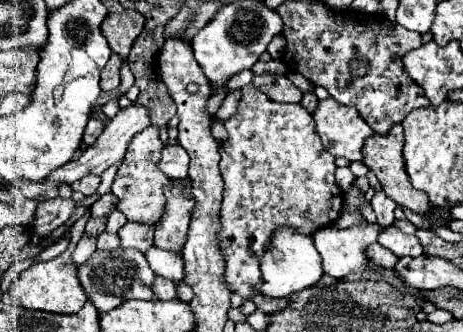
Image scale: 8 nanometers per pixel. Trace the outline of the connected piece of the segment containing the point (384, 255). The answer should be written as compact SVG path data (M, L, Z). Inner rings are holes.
M378 243L367 247L367 256L371 258L375 265L383 264L384 268L391 270L398 260L398 258L391 251L383 248Z

